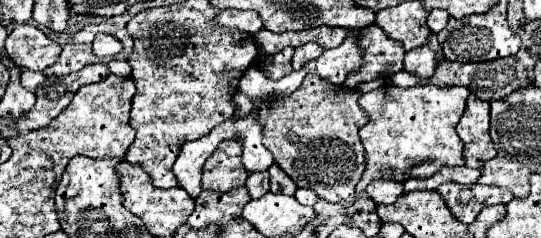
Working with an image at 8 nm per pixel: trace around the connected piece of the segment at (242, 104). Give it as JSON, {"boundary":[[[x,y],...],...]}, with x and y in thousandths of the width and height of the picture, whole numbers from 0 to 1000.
{"boundary":[[[438,382],[438,399],[431,399],[431,424],[438,433],[438,483],[460,483],[460,466],[468,466],[468,433],[460,433],[460,416],[453,416],[453,399],[445,399],[445,382]]]}

